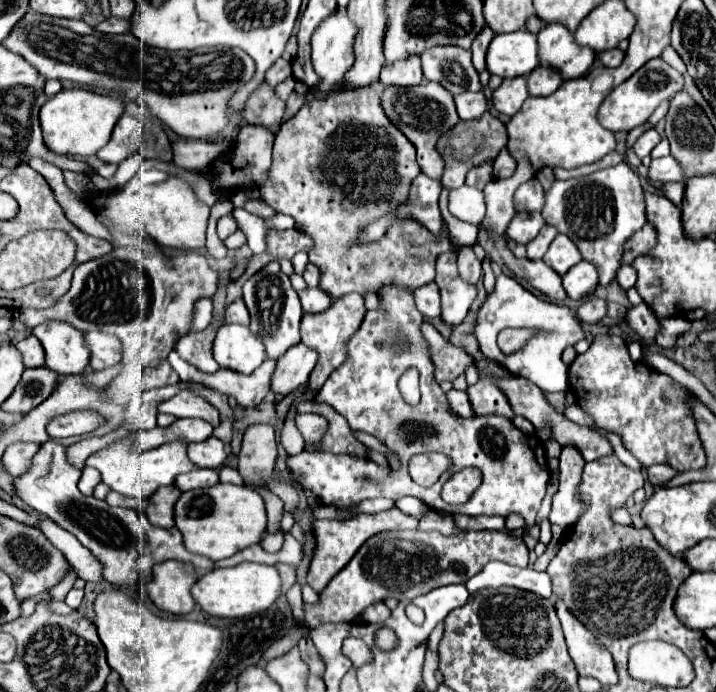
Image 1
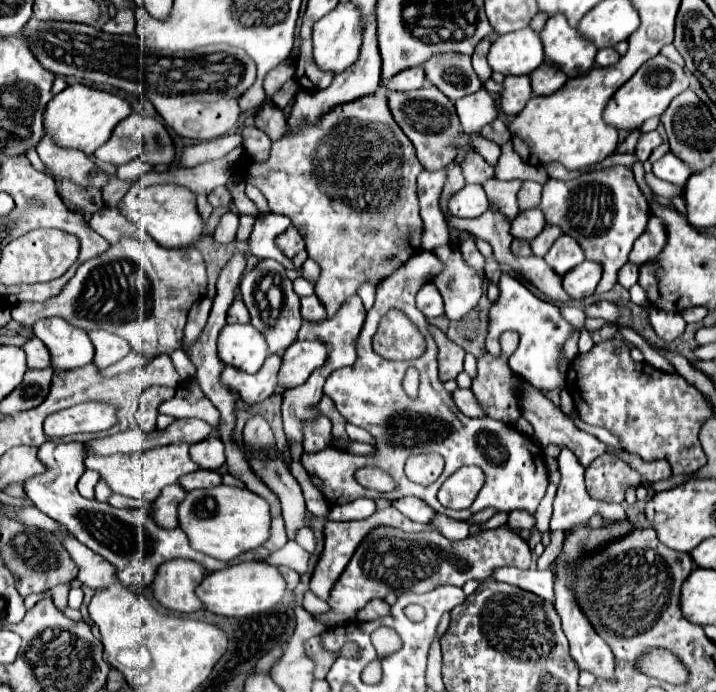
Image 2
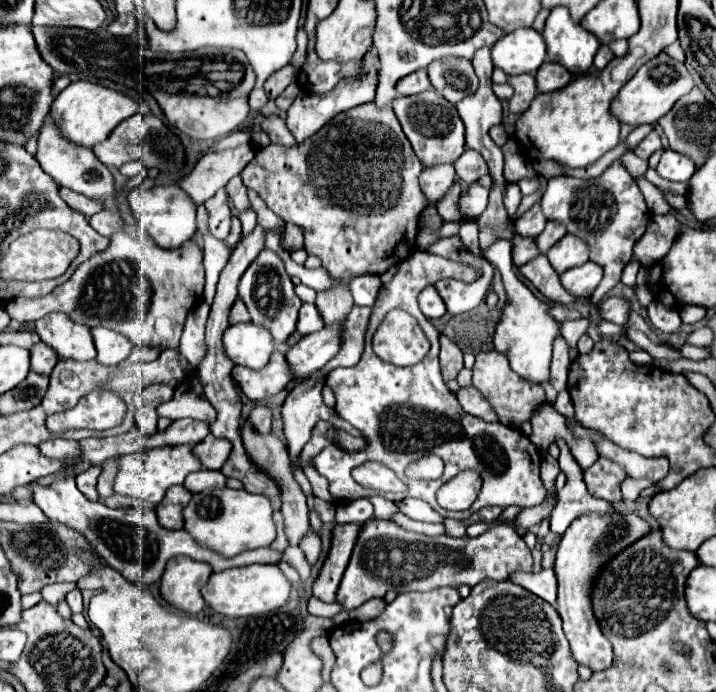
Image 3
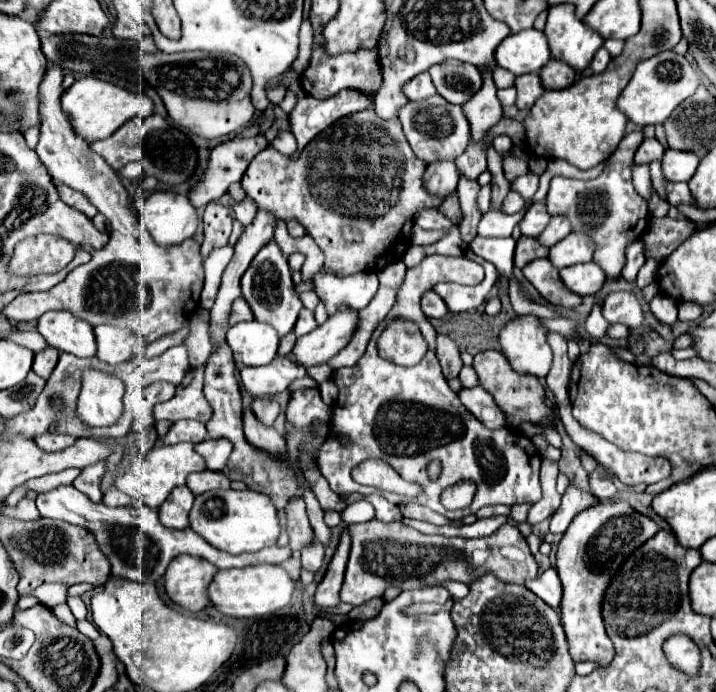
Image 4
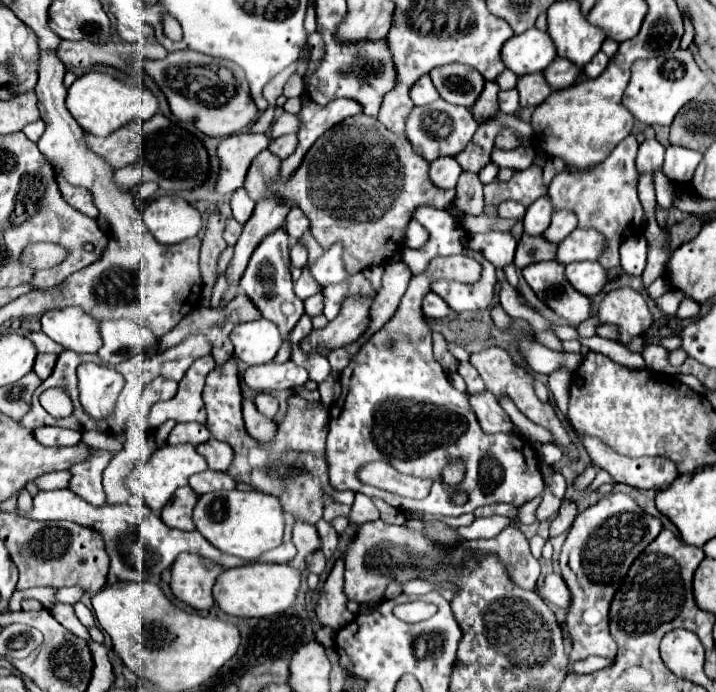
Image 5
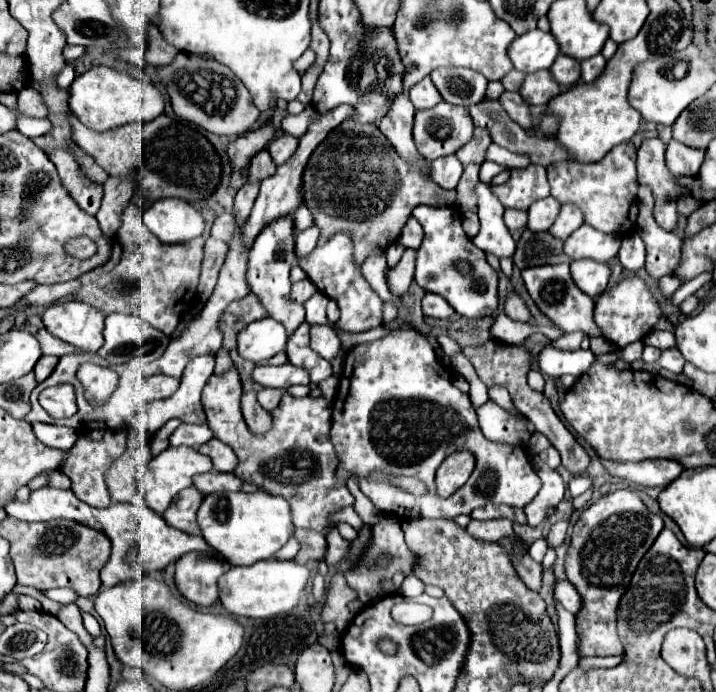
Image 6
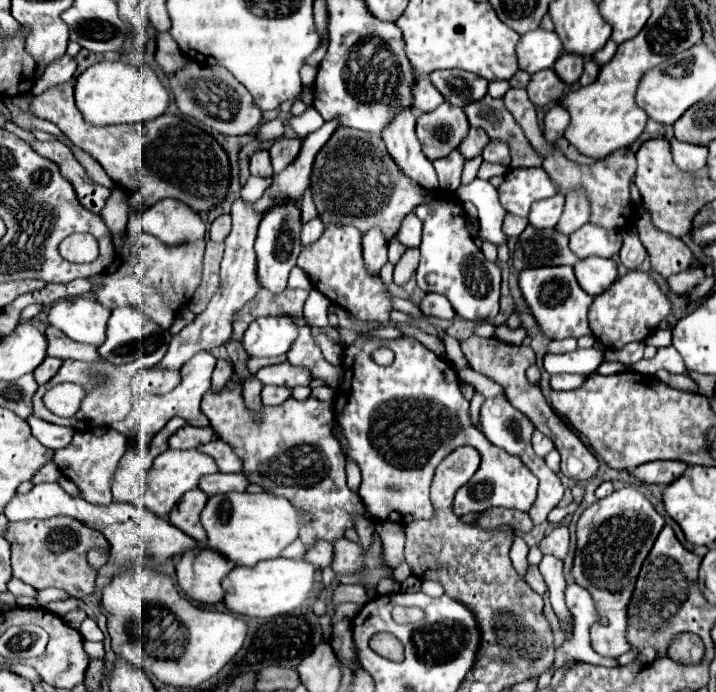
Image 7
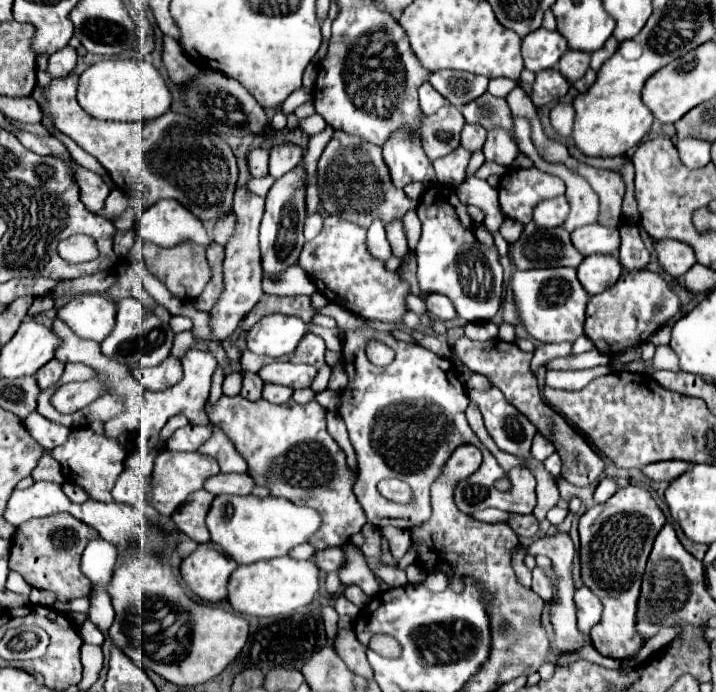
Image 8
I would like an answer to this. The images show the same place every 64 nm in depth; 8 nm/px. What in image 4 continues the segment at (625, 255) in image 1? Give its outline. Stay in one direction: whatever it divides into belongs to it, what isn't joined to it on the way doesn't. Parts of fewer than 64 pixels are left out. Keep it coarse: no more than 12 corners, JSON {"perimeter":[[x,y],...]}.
{"perimeter":[[654,218],[644,232],[644,254],[664,260],[690,234],[690,220]]}

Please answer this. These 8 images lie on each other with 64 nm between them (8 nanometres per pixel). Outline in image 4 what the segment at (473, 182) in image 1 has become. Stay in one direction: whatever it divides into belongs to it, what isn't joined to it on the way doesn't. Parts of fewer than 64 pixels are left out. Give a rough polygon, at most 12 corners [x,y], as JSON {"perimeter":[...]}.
{"perimeter":[[470,144],[456,158],[460,176],[476,180],[486,170],[486,146]]}

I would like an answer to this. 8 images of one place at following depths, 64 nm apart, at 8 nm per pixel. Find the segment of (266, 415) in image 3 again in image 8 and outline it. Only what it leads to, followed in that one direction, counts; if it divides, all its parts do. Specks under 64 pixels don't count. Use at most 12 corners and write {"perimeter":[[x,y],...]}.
{"perimeter":[[264,384],[262,398],[270,404],[284,404],[292,398],[292,388]]}

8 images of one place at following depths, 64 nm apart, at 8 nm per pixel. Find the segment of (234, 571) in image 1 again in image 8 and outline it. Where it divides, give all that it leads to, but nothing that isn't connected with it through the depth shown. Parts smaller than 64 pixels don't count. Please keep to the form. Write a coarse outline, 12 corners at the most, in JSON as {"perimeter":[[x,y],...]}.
{"perimeter":[[288,556],[238,566],[228,602],[282,618],[318,594],[318,566]]}

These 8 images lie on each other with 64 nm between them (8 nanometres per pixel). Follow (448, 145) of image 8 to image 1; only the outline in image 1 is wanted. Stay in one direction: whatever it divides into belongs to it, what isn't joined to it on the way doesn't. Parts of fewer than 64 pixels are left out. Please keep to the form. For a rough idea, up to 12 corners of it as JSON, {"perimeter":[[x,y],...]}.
{"perimeter":[[436,82],[386,86],[380,106],[414,144],[420,170],[440,180],[442,134],[460,120]]}

